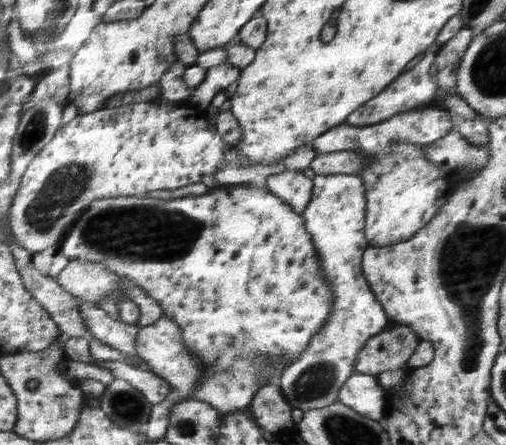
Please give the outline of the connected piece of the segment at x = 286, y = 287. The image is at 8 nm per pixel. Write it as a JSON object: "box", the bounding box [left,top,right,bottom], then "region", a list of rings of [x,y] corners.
{"box":[62,184,333,413],"region":[[[234,184],[225,187],[214,187],[202,195],[186,196],[178,199],[164,201],[163,199],[142,196],[120,196],[118,198],[104,198],[91,203],[85,213],[78,218],[78,223],[70,231],[68,237],[63,239],[62,251],[68,259],[82,259],[90,263],[102,263],[107,271],[114,273],[120,278],[127,278],[137,287],[140,287],[147,297],[158,301],[163,315],[178,323],[181,330],[181,341],[190,356],[198,359],[203,366],[203,375],[196,388],[193,398],[208,403],[216,408],[218,413],[235,413],[245,410],[251,403],[258,391],[266,385],[260,382],[260,371],[262,365],[268,365],[268,359],[284,359],[286,366],[290,361],[296,361],[304,353],[310,339],[317,334],[317,331],[326,325],[329,315],[333,312],[333,293],[329,285],[321,276],[320,261],[314,249],[314,243],[306,231],[304,218],[298,211],[294,211],[289,203],[265,187],[259,188],[252,184]]]}

